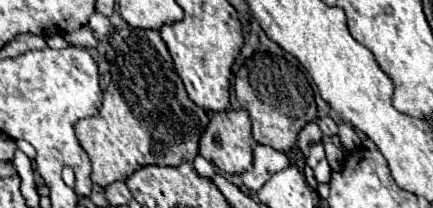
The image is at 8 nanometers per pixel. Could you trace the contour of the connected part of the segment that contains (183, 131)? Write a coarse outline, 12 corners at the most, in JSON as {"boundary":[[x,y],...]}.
{"boundary":[[157,30],[113,34],[117,70],[75,124],[99,186],[199,154]]}

